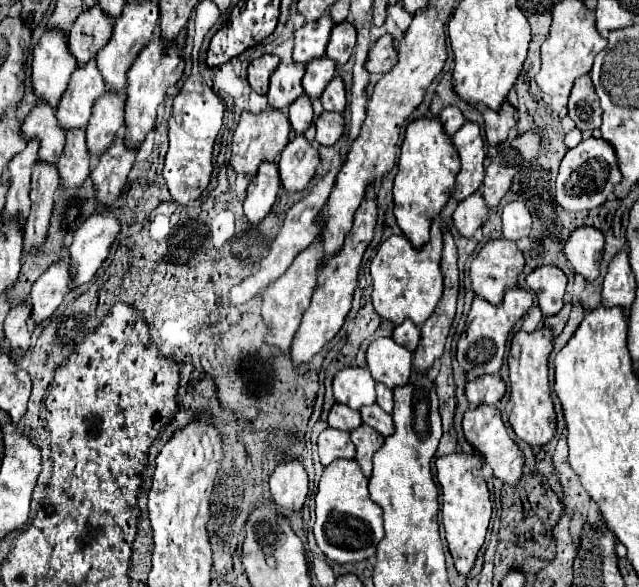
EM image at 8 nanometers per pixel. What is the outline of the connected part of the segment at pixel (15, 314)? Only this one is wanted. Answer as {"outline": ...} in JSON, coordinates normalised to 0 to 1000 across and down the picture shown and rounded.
{"outline":[[[39,511],[17,525],[8,545],[8,576],[17,586],[17,600],[42,600],[49,586],[49,559],[45,559],[45,542],[49,542],[49,514]]]}

